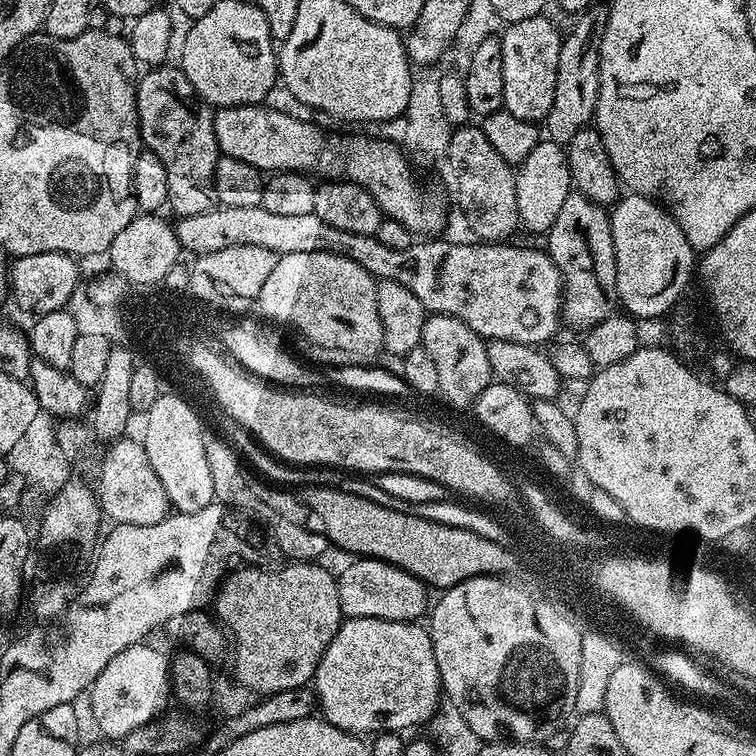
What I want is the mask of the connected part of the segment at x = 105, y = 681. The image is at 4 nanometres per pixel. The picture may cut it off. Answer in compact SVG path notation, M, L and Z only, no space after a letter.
M148 642L131 644L106 662L106 670L98 674L87 693L87 700L92 707L92 720L104 735L101 737L108 742L123 741L134 730L153 723L165 711L163 708L170 701L169 657L151 648Z

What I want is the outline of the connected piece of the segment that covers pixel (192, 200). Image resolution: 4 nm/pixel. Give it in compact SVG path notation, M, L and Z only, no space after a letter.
M156 66L136 84L136 122L140 125L140 138L143 147L152 152L168 170L168 204L176 211L177 217L206 214L214 207L214 192L210 181L216 171L218 149L212 121L206 115L196 112L192 86L179 67Z

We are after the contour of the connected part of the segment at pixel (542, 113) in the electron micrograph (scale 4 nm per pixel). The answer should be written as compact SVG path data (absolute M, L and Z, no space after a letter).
M541 14L534 18L526 18L522 22L514 22L507 25L500 36L500 45L502 46L502 94L504 95L503 111L509 112L514 118L519 120L527 120L529 122L544 122L547 121L550 114L550 106L554 106L554 86L556 85L556 75L558 74L558 54L560 53L560 45L562 43L562 32L559 32L550 21L547 20L547 15Z

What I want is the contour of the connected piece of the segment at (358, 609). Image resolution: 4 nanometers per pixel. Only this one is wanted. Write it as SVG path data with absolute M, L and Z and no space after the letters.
M356 558L351 562L353 564L344 573L339 573L336 582L340 610L345 617L416 622L421 619L423 612L425 615L430 599L421 580L381 560Z

